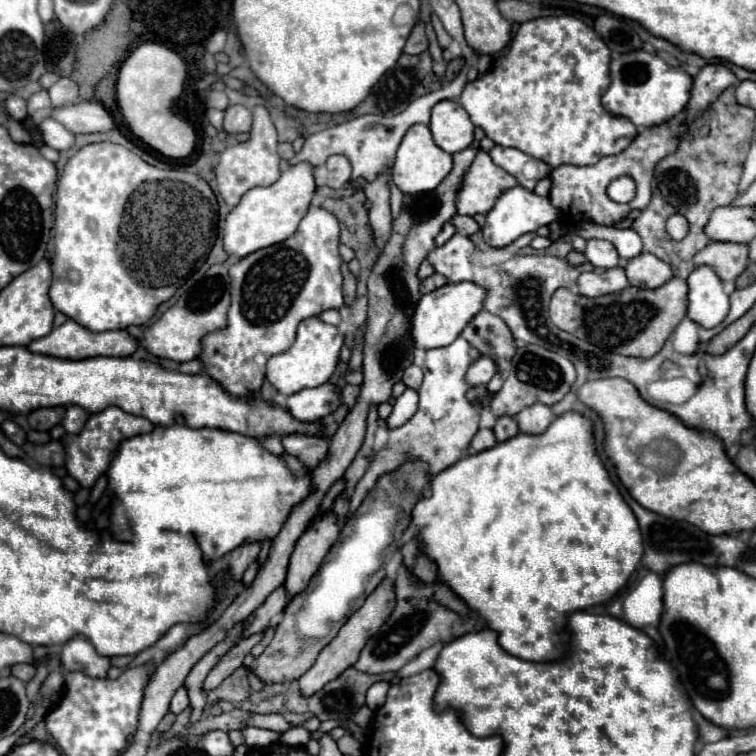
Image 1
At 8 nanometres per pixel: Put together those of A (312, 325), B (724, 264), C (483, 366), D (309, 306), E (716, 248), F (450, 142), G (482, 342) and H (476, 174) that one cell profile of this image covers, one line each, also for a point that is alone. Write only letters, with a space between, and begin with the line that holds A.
A
B E
C
D
F
G
H

